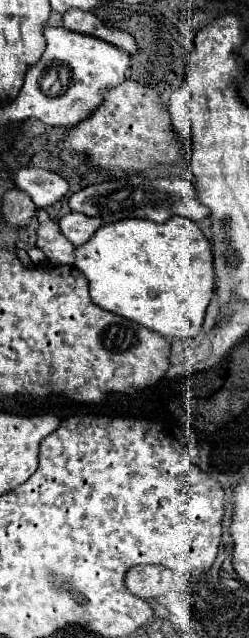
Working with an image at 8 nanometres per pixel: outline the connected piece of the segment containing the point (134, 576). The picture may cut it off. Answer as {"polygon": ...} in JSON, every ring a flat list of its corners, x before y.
{"polygon":[[135,565,125,575,127,589,141,599,167,595,175,585,173,573,161,565]]}

